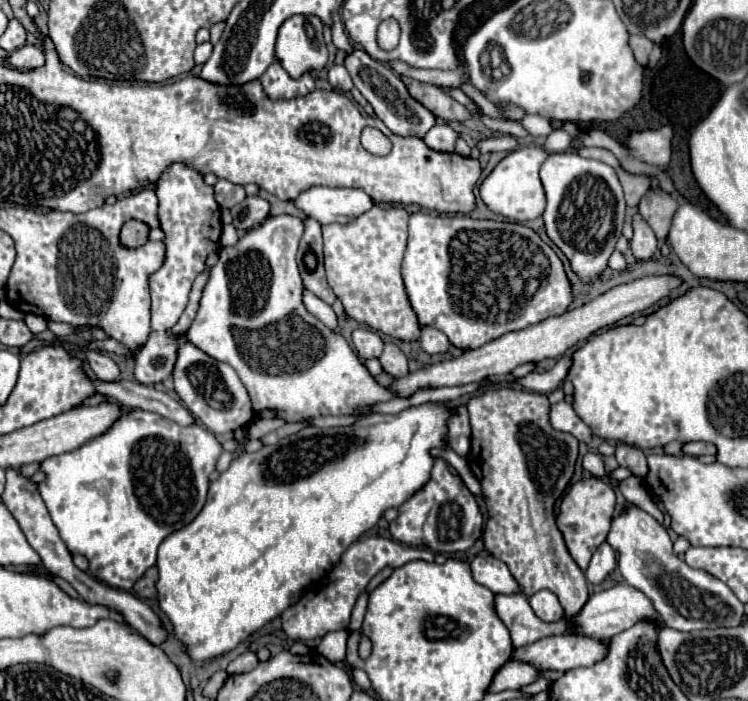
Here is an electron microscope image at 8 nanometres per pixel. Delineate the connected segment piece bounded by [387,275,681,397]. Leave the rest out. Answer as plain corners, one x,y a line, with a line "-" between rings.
653,275
653,277
635,279
635,281
625,283
625,285
617,285
613,289
609,289
607,293
591,299
583,307
571,309
571,311
567,311
559,317
549,317
549,319
545,319
541,323
535,323
527,329
505,333
505,335
489,341
487,345
483,345
479,349
465,351
461,357
441,361
441,363
433,363
433,365
425,365
423,369
417,369
413,373
407,373
403,377
393,379
391,385
387,385
387,387
397,397
411,397
413,393
417,393
421,389
447,387
447,385
467,385
467,383
487,379
491,375
505,375
505,373
513,371
517,365
523,365
523,363
539,363
547,357
557,359
569,347
577,345
579,341
585,341
589,335
597,333
599,329
615,325
617,321
621,321
629,315
641,313
641,311
653,307
655,303
659,303
663,297
667,297
679,285
681,285
681,277
677,277
677,275

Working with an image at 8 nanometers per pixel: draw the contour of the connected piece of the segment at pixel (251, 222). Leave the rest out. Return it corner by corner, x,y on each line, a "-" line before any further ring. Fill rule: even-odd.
257,195
253,197
245,197
243,203
231,207
231,225
235,229
241,231
249,231
255,229
257,225
261,225
265,221
265,217
269,215
269,203

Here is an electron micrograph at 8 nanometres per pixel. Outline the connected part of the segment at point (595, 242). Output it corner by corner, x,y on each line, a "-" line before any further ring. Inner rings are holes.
551,153
539,171
547,207
543,221
551,241
567,255
573,271
583,281
593,281
607,267
625,221
625,199
615,171
577,153

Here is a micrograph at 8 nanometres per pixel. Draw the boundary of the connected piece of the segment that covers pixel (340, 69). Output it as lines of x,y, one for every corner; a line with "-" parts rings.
333,65
329,69
329,83
331,83
333,89
343,91
343,93
353,89
353,81
351,81
351,77
349,77
349,73
347,73
347,69
343,65

